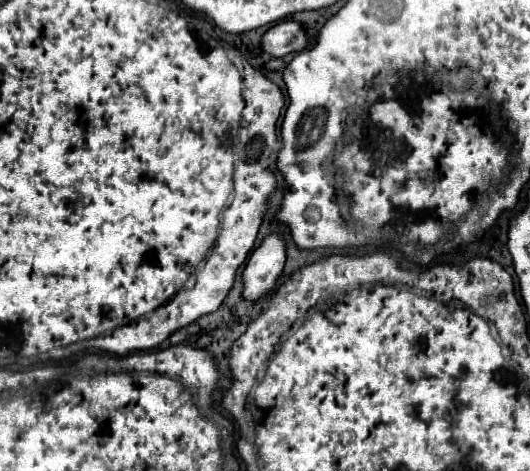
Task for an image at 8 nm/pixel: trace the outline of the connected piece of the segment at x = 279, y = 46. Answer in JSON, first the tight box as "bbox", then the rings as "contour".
{"bbox":[260,21,308,57],"contour":[[[280,21],[264,33],[260,47],[272,57],[284,57],[288,53],[302,51],[308,47],[306,31],[296,21]]]}

